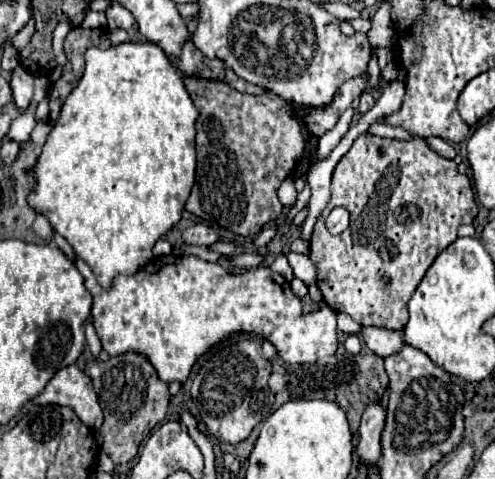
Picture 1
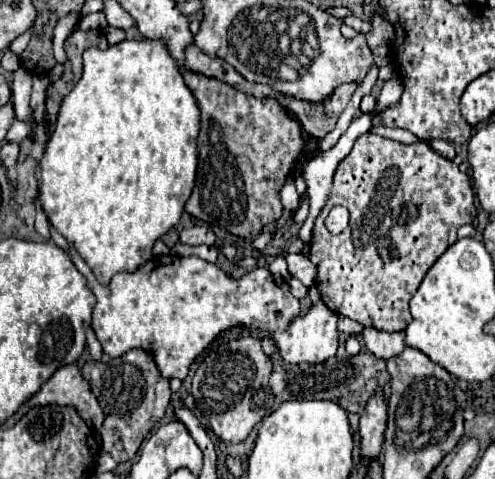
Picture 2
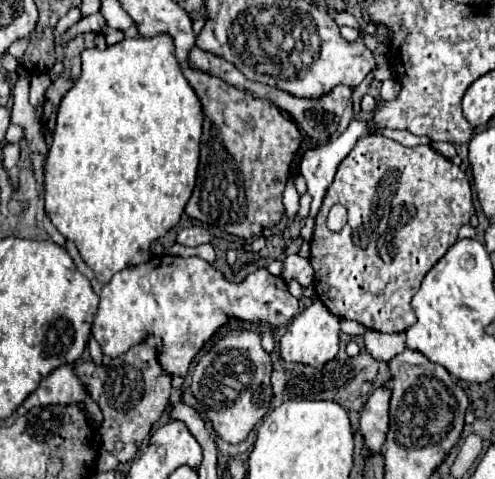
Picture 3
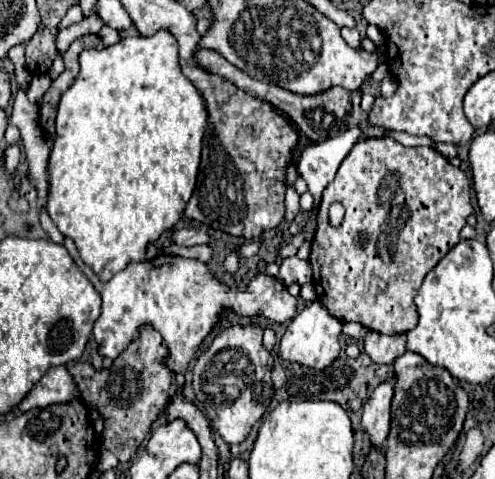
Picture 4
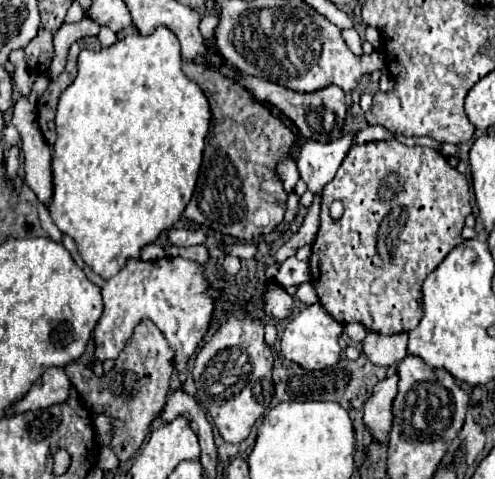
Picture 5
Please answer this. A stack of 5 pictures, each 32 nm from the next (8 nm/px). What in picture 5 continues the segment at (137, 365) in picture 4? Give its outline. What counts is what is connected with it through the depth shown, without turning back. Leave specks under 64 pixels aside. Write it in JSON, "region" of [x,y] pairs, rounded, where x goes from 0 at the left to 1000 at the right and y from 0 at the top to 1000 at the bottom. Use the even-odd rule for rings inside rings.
{"region":[[[287,668],[271,685],[271,697],[255,714],[246,739],[234,747],[234,764],[226,777],[214,777],[206,789],[194,789],[190,777],[166,756],[141,756],[129,768],[137,789],[162,818],[162,831],[186,860],[206,860],[234,873],[230,910],[218,935],[238,952],[238,960],[251,965],[279,944],[299,906],[303,881],[323,864],[323,852],[335,835],[335,818],[343,814],[343,785],[352,777],[347,752],[352,735],[319,689],[319,681],[307,668]]]}

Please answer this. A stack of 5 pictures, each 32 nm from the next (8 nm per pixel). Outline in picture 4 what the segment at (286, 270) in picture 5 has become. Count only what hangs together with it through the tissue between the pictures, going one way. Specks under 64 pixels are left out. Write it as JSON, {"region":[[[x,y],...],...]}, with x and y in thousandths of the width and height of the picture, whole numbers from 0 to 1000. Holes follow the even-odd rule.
{"region":[[[586,534],[566,547],[566,568],[558,576],[574,597],[586,593],[622,593],[630,589],[630,559],[618,543],[606,543],[598,534]]]}

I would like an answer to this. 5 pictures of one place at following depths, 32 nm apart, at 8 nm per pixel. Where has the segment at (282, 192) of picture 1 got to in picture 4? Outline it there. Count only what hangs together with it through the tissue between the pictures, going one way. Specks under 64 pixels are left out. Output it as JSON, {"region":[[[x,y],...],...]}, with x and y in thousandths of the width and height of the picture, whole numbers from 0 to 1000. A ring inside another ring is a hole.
{"region":[[[582,392],[582,397],[578,397],[578,463],[590,463],[594,451],[602,447],[602,438],[606,438],[602,413],[606,413],[606,409],[598,405],[594,392]]]}

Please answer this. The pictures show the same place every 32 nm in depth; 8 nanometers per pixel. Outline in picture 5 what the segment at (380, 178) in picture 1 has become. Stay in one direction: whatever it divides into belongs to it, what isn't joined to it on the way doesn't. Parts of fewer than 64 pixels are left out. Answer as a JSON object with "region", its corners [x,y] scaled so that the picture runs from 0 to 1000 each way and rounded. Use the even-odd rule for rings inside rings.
{"region":[[[804,292],[747,296],[711,309],[683,363],[651,397],[651,447],[646,480],[630,509],[626,564],[630,597],[638,601],[646,635],[687,676],[727,672],[752,693],[804,697],[836,689],[853,660],[853,593],[869,568],[901,539],[901,530],[933,505],[933,476],[949,434],[949,388],[937,363],[905,342],[905,334],[857,305],[816,305]],[[687,418],[695,447],[675,459],[667,451],[667,426]]]}

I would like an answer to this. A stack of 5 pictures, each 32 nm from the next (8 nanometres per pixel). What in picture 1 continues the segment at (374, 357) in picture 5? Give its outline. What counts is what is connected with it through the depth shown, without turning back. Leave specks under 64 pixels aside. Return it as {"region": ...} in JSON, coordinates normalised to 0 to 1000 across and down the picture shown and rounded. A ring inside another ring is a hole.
{"region":[[[735,681],[727,697],[731,697],[739,722],[768,747],[784,747],[784,743],[808,735],[812,722],[816,722],[816,697],[812,693]]]}

